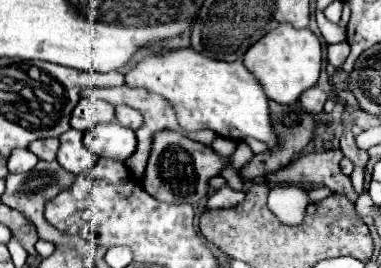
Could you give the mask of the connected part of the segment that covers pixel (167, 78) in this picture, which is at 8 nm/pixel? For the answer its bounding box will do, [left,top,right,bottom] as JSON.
[126,48,280,148]

